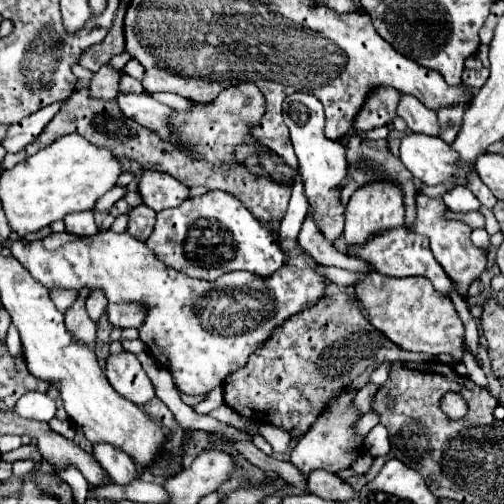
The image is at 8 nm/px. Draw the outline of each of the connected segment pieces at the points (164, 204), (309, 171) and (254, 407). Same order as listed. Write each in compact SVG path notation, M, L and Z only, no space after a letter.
M146 169L140 177L140 195L150 209L162 211L190 199L190 187L166 173Z
M294 93L284 99L284 121L290 129L290 139L298 157L298 171L304 183L304 195L308 199L308 213L314 215L314 223L328 241L336 241L344 229L344 207L340 203L342 181L346 179L346 157L340 141L330 141L324 135L324 109L314 95Z
M336 293L322 299L318 307L310 307L310 311L300 311L298 315L286 319L286 323L282 323L282 327L278 327L274 335L262 347L258 347L258 351L254 351L246 367L230 373L222 385L224 403L230 409L246 417L252 417L258 423L270 423L282 427L290 433L292 439L298 439L310 429L320 411L324 411L326 401L332 395L340 393L346 385L350 385L366 367L384 361L426 363L430 359L432 359L430 355L408 353L402 351L400 347L394 347L394 343L390 343L386 335L382 335L376 327L370 325L370 321L364 317L354 297L350 297L348 293Z

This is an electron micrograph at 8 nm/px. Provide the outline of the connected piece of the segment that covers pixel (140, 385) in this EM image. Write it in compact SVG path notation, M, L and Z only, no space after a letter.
M128 351L108 357L106 377L108 377L110 385L114 387L114 391L118 391L124 399L128 399L136 405L144 405L146 401L156 397L154 387L148 379L146 371L142 369L140 361L136 359L136 355L132 355Z

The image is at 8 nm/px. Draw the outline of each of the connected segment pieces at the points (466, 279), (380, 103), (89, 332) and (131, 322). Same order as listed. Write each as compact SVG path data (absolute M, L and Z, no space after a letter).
M416 195L416 221L412 225L412 231L426 235L430 239L436 261L446 271L448 279L456 285L458 295L466 297L472 281L476 281L482 275L482 271L486 269L486 257L480 255L480 249L476 245L472 245L472 241L470 241L472 229L466 223L444 219L444 211L446 211L446 205L442 203L442 199Z
M374 87L366 97L362 109L354 117L354 129L370 131L382 125L388 125L396 117L398 91L392 87Z
M80 289L76 301L72 303L72 307L66 311L66 327L68 331L82 339L90 349L94 349L94 339L96 339L96 323L88 317L86 313L86 297L88 297L90 289Z
M110 303L108 305L108 321L110 321L112 327L118 327L118 329L140 327L142 319L144 319L144 313L146 313L146 309L138 303L132 303L132 305Z

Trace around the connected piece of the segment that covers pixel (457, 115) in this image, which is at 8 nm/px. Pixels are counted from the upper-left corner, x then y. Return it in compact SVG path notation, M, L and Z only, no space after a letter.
M465 105L446 107L438 111L438 123L440 123L440 139L446 143L454 143L460 127L462 127Z

